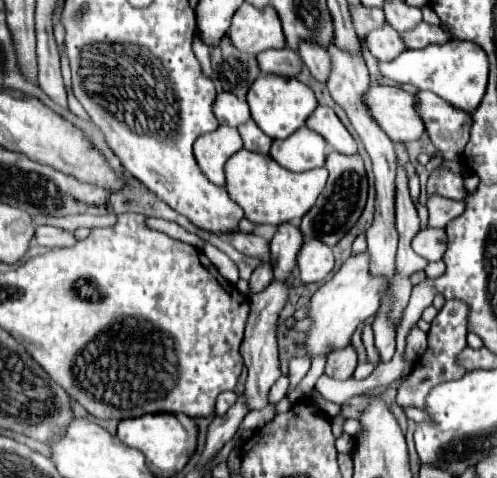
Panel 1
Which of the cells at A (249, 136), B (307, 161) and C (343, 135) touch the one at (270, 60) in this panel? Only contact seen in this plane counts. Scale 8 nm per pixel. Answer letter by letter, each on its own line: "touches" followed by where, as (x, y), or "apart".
A: apart
B: apart
C: apart

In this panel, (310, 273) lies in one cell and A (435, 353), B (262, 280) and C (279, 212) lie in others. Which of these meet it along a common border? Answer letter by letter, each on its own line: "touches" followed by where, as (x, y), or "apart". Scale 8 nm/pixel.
A: apart
B: apart
C: apart

